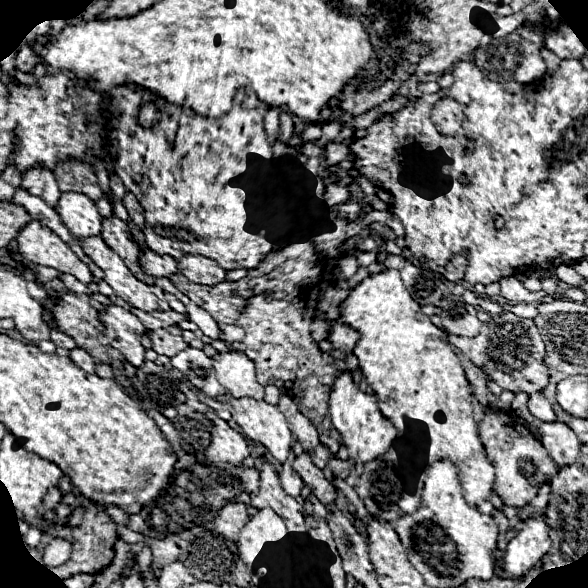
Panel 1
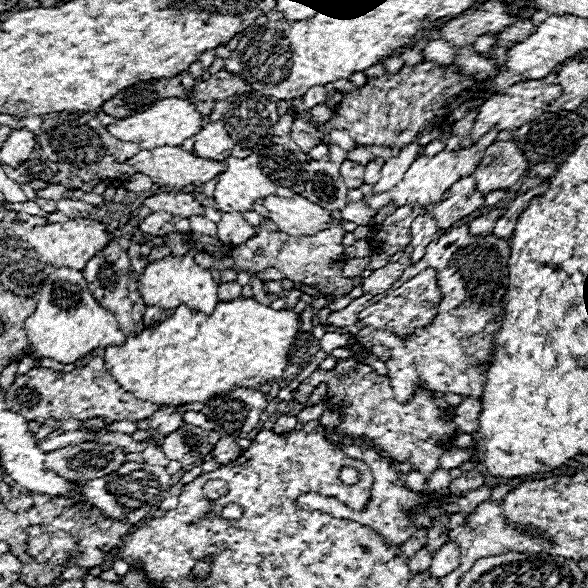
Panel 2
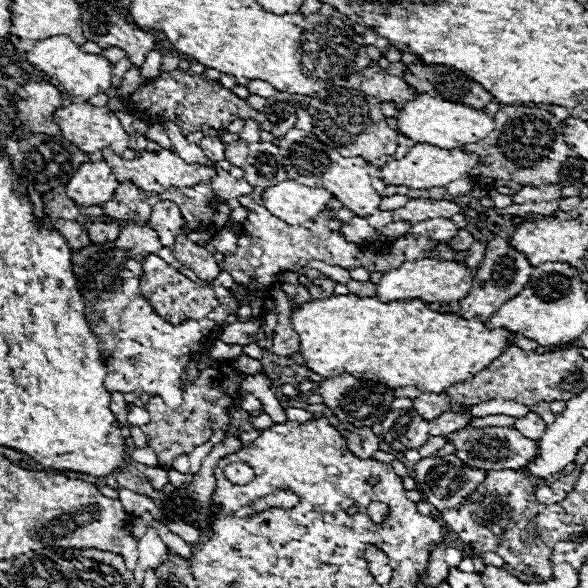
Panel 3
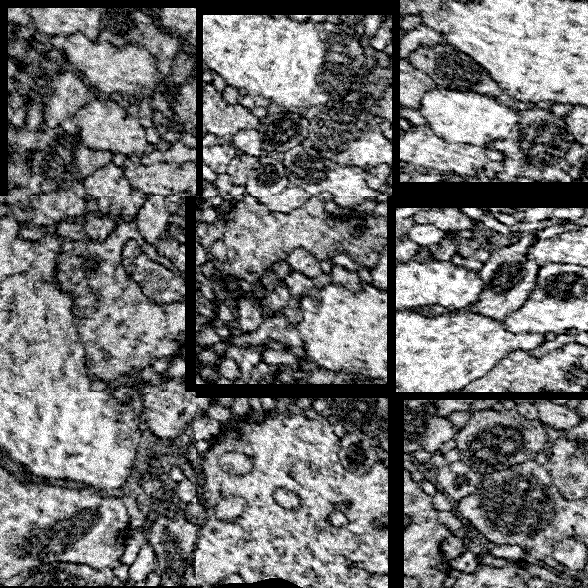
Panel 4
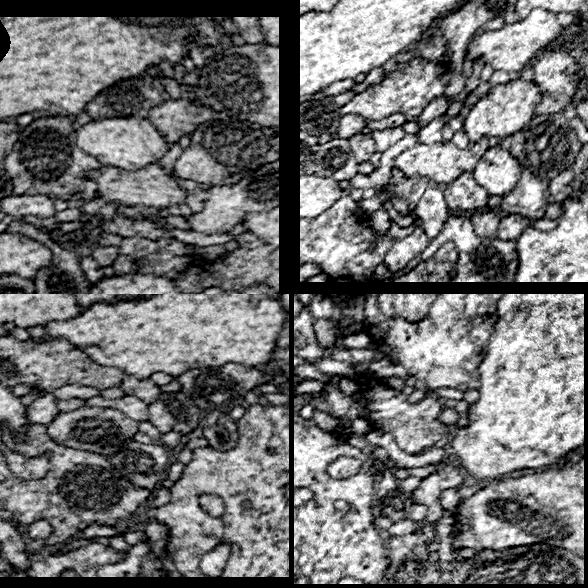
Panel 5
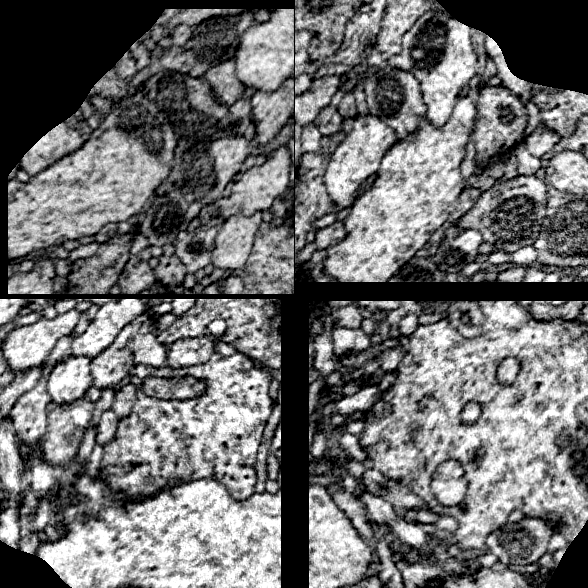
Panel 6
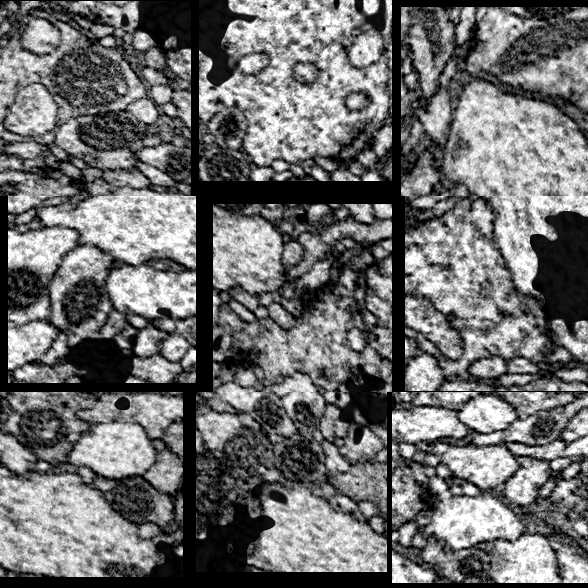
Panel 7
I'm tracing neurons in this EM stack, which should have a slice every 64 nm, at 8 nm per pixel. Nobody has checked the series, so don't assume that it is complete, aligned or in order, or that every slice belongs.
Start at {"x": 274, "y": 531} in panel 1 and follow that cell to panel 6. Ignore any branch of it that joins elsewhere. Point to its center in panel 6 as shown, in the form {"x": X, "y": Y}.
{"x": 266, "y": 58}

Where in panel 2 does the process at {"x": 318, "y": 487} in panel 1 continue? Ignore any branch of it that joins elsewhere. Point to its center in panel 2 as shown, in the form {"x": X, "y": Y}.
{"x": 185, "y": 206}

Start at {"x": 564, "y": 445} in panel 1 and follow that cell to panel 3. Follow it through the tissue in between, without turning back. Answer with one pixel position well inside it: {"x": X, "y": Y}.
{"x": 532, "y": 425}

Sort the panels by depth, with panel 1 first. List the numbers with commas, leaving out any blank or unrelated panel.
1, 6, 7, 4, 5, 3, 2

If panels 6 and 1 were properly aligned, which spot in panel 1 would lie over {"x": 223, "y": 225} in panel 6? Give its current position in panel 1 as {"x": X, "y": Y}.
{"x": 223, "y": 387}

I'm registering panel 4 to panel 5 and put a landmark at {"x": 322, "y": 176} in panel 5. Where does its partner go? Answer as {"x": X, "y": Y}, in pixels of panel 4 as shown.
{"x": 275, "y": 191}

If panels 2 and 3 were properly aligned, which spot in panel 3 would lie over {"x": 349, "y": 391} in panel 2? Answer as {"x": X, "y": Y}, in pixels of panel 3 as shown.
{"x": 225, "y": 391}

